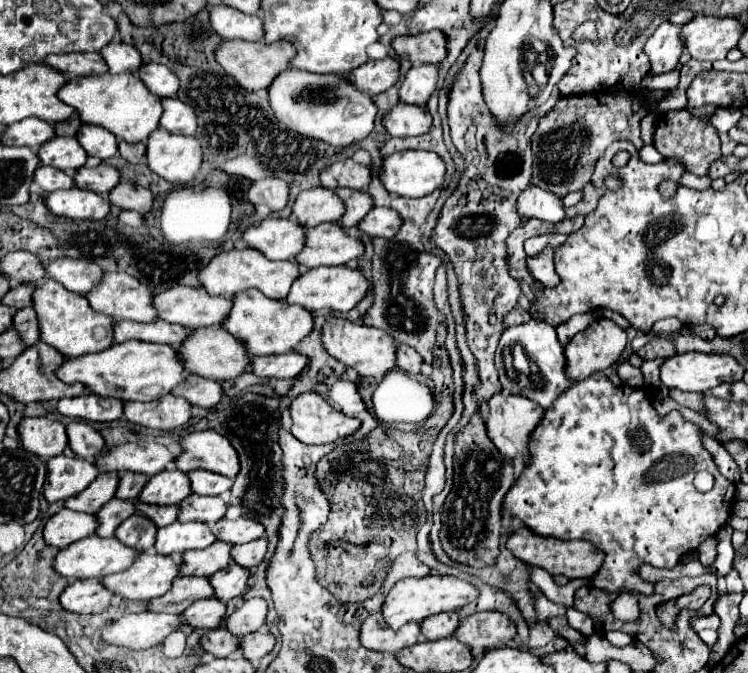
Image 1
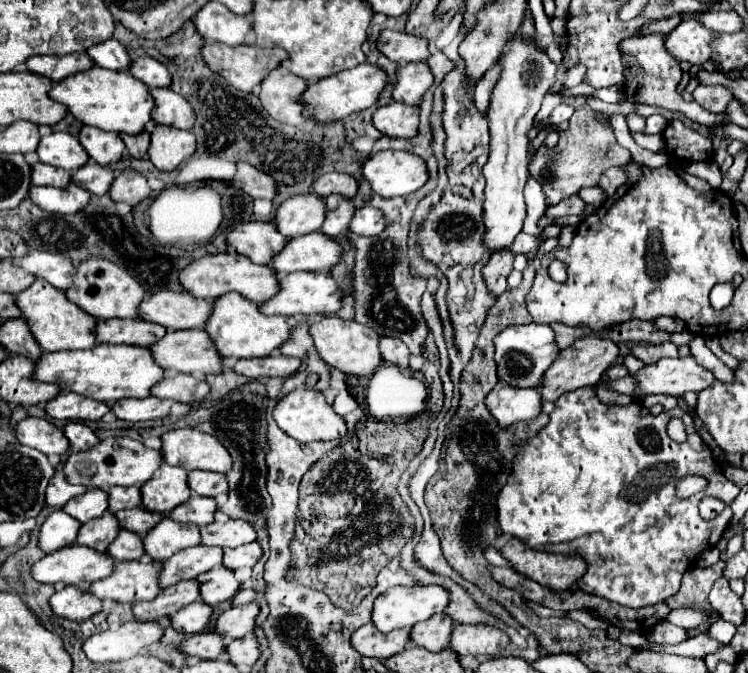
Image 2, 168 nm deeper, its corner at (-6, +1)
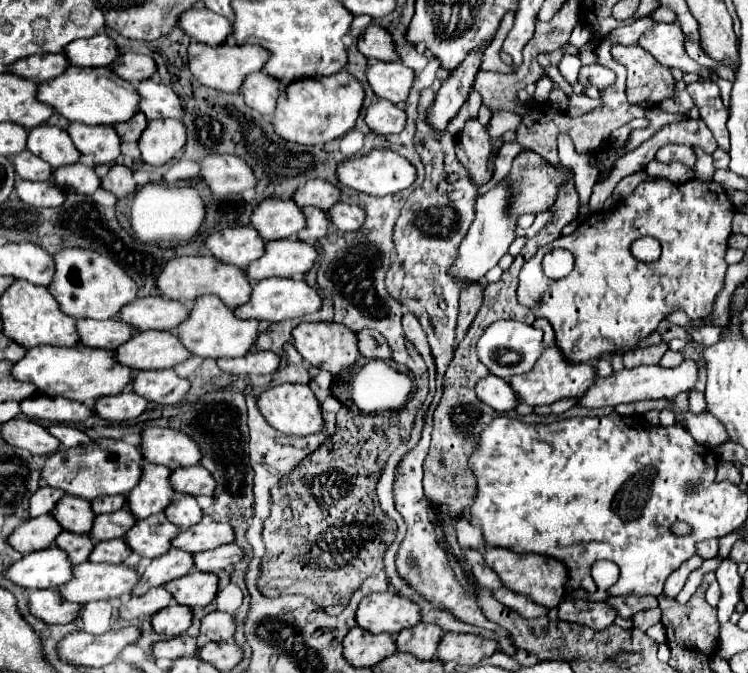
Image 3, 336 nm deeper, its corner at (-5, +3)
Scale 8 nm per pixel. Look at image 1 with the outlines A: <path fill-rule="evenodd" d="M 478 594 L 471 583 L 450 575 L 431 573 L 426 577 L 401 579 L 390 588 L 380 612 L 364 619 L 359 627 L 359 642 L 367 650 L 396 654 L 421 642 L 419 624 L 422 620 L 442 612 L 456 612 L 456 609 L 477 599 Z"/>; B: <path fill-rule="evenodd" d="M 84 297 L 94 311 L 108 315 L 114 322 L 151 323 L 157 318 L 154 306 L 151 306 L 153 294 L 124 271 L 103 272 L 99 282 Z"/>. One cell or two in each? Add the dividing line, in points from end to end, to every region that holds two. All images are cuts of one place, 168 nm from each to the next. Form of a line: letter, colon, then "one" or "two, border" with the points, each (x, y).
A: two, border (380, 612), (382, 620), (391, 629), (397, 629), (402, 624), (410, 622), (418, 624)
B: one

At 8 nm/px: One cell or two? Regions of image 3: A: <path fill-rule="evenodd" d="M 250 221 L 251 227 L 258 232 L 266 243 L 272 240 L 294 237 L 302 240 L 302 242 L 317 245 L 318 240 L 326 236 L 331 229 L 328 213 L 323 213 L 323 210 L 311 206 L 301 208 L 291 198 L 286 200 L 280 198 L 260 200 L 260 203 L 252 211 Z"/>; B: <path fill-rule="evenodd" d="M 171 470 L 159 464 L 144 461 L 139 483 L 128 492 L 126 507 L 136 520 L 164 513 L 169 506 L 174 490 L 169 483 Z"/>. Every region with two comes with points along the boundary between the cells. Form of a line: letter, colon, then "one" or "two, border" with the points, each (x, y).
A: two, border (302, 208), (302, 213), (305, 216), (304, 226), (293, 236)
B: one

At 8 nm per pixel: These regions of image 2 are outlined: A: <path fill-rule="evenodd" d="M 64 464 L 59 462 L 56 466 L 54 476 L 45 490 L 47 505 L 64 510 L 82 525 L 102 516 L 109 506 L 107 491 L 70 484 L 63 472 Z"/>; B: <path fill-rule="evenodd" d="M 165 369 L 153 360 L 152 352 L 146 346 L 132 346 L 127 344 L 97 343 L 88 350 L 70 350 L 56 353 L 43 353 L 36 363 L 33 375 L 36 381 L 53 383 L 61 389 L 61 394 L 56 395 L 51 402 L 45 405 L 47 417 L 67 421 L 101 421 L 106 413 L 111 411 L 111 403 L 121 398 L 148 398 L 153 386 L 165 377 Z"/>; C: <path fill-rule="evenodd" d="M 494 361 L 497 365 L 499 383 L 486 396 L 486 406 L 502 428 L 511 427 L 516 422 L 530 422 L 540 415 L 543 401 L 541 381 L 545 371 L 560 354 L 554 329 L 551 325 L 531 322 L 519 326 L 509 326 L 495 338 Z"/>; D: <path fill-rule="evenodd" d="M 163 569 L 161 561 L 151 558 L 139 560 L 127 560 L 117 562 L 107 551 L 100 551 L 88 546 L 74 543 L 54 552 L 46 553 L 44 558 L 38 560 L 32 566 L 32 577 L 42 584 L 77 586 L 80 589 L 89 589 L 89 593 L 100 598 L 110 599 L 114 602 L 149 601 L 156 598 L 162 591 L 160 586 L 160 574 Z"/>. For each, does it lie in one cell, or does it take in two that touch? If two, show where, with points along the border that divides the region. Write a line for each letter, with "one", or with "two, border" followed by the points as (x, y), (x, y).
A: two, border (88, 489), (82, 494), (72, 497), (60, 508)
B: two, border (61, 392), (72, 391), (81, 393), (84, 396), (109, 404)
C: two, border (500, 382), (522, 388), (539, 388)
D: two, border (117, 562), (107, 576), (94, 581), (89, 588)

